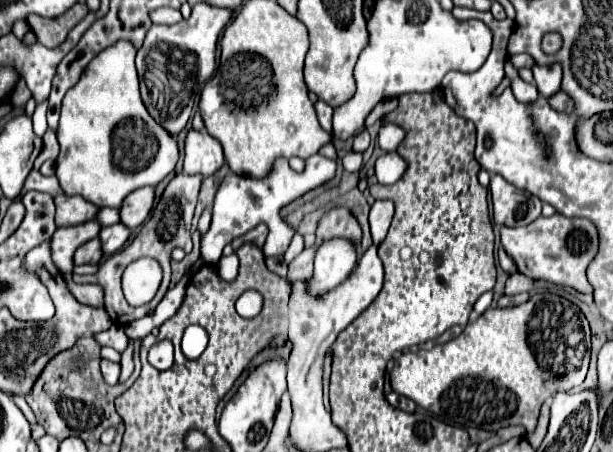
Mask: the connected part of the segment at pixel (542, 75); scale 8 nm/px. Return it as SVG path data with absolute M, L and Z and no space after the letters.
M535 65L533 75L535 75L539 95L543 95L545 99L549 99L561 89L561 65L551 65L551 67Z

